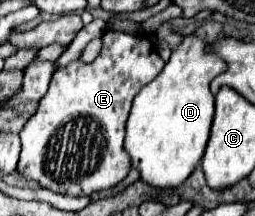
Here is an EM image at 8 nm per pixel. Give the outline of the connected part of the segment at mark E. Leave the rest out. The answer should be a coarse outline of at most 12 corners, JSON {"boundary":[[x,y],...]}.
{"boundary":[[108,29],[52,77],[18,173],[70,197],[120,183],[130,103],[164,65]]}

